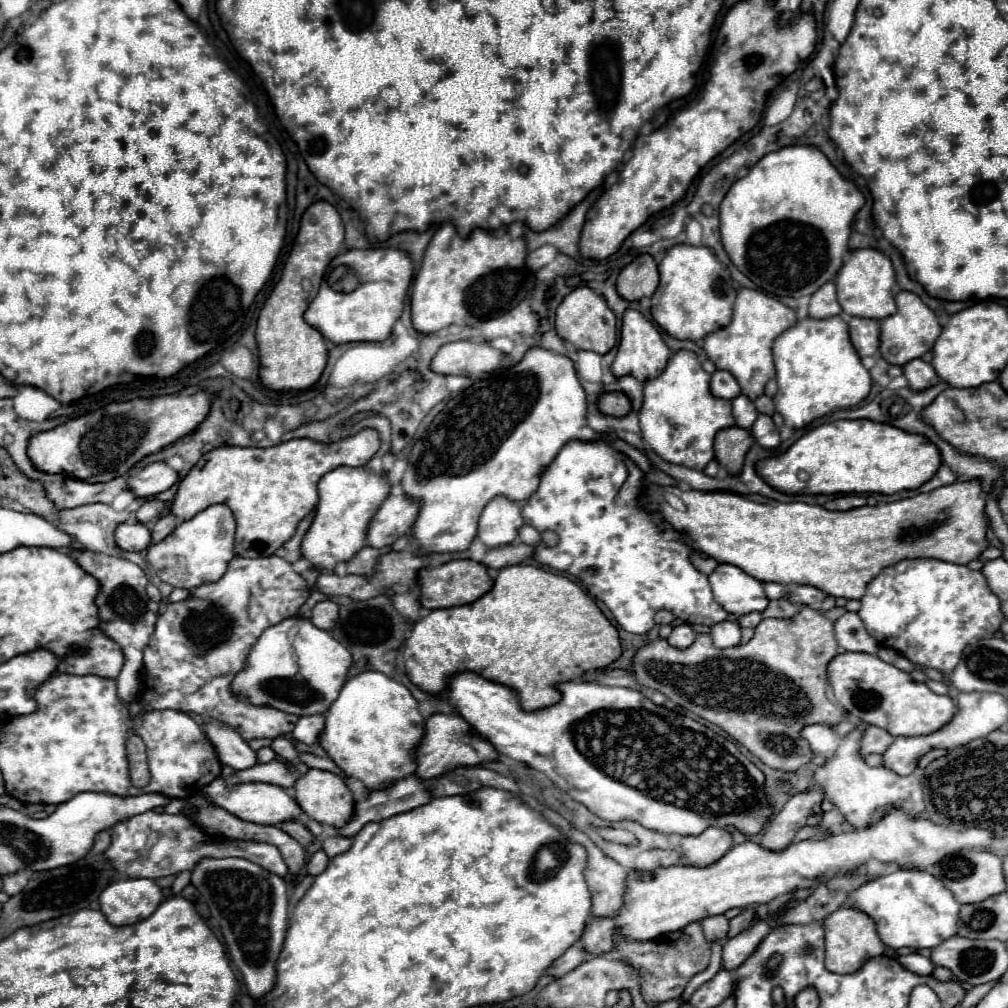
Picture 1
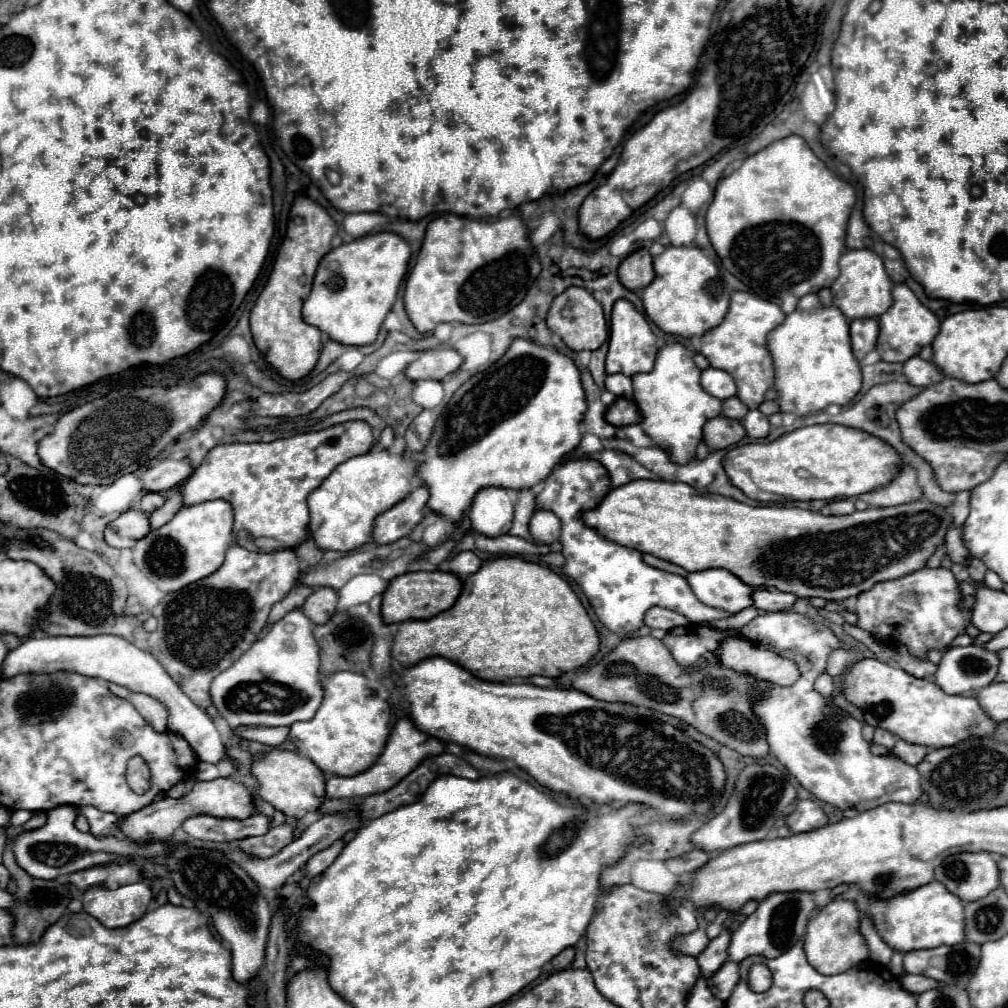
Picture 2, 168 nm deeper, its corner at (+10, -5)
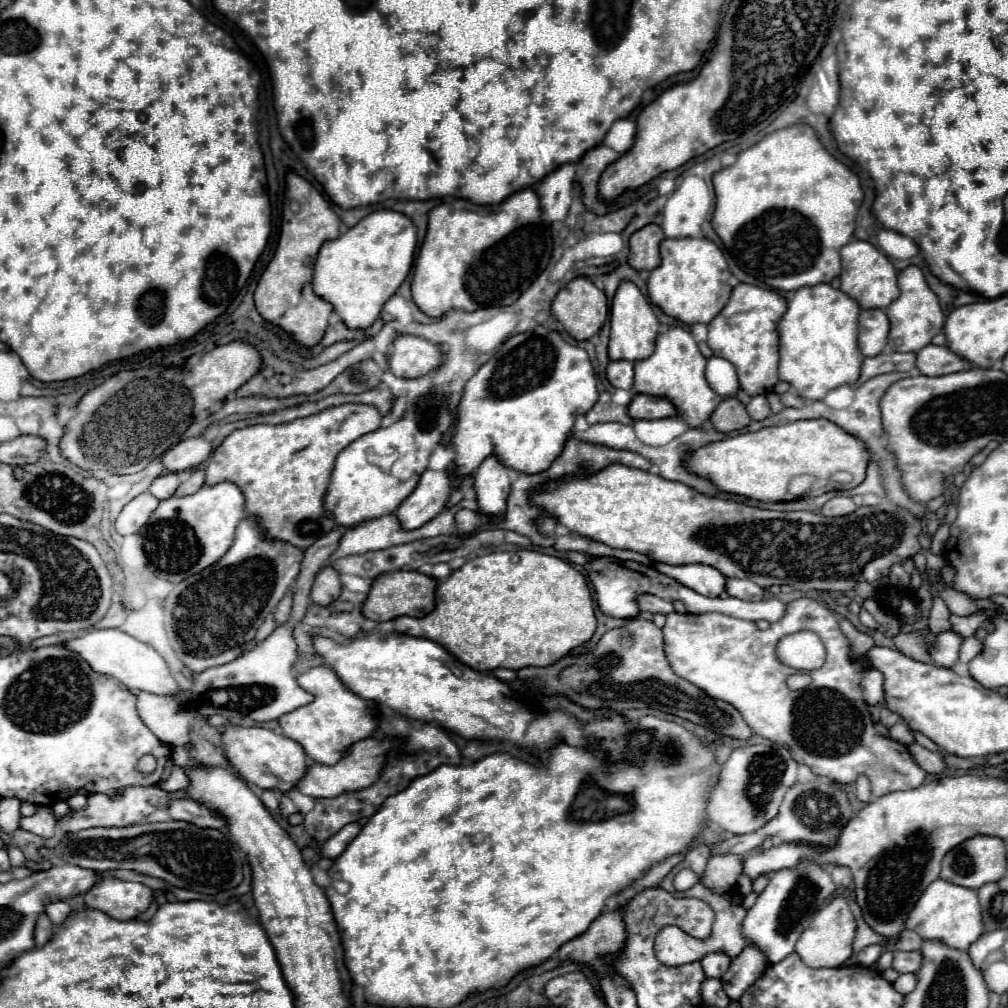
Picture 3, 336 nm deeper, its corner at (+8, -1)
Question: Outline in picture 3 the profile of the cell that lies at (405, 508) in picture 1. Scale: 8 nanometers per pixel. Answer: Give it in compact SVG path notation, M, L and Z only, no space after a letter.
M426 469L416 489L400 503L396 515L406 529L418 529L434 519L444 507L452 493L450 471Z

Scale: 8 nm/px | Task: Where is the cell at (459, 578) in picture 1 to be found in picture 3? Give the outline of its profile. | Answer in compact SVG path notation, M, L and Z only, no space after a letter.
M418 571L382 573L372 581L368 597L362 603L362 615L366 619L378 621L378 623L394 621L400 615L424 617L434 609L434 589L436 589L436 581L432 577L428 577L428 575L418 573Z

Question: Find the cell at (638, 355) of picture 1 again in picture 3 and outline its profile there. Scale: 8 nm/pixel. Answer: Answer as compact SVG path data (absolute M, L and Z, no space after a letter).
M622 281L620 287L616 289L616 295L612 299L612 311L610 311L610 345L608 345L610 359L612 361L646 359L646 355L654 351L654 335L658 335L658 331L660 331L660 323L648 299L632 281Z

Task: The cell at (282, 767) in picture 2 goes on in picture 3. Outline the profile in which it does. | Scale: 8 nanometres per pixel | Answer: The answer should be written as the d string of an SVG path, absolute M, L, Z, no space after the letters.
M226 721L226 725L222 727L222 747L228 763L240 773L240 777L244 777L248 783L258 785L260 789L294 789L294 779L298 779L298 775L306 771L308 763L306 753L292 739L274 733L272 729L246 727L232 721Z

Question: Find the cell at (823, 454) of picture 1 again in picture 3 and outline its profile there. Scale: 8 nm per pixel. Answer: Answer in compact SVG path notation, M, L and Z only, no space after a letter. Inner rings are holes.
M806 419L708 443L696 451L688 451L682 465L686 471L710 479L724 493L772 503L794 501L804 495L816 497L828 491L854 489L866 477L868 459L870 453L860 439L842 431L828 419ZM840 473L848 473L850 481L840 481ZM800 475L806 477L806 487L792 489L790 481Z

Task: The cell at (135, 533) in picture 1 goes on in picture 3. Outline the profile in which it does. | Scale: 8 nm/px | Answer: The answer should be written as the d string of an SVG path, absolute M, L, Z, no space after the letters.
M140 493L120 511L116 519L116 531L120 535L136 533L146 523L146 519L152 515L154 507L158 507L158 499L150 493Z

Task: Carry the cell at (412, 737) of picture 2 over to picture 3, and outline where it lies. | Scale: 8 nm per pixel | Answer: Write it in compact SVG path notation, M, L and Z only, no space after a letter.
M374 737L356 741L346 749L344 757L336 765L322 765L322 763L308 765L304 777L296 783L294 789L310 797L334 797L348 791L358 791L362 787L370 787L372 783L378 781L378 771L382 771L384 753L386 753L386 743L378 743L378 739Z

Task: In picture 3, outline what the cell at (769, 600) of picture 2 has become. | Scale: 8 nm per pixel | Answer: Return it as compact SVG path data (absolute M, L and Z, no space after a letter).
M726 579L726 593L746 601L758 601L762 599L764 589L752 583L750 579Z

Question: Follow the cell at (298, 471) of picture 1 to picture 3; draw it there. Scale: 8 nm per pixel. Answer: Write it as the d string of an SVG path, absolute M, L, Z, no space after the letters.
M344 403L338 407L328 407L316 415L294 419L282 425L252 425L230 433L224 443L212 453L214 457L208 459L206 483L220 483L232 481L242 487L246 497L246 511L248 515L256 515L266 529L266 535L272 539L282 539L294 547L306 549L322 535L330 533L336 527L332 513L324 507L324 495L330 485L330 475L334 469L334 461L342 449L346 449L358 437L376 431L382 423L382 415L374 405L362 403Z

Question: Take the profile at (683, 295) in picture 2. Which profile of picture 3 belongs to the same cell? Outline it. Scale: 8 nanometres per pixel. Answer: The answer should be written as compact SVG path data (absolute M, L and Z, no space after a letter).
M664 239L660 245L662 263L650 271L648 277L648 297L654 305L658 305L666 315L684 321L688 325L694 323L710 323L718 311L730 299L730 269L724 259L720 247L710 239Z

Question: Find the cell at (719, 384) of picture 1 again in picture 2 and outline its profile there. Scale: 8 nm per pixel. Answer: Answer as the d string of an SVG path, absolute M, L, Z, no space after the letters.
M706 369L702 371L702 387L716 399L726 401L736 395L736 385L734 379L720 369Z

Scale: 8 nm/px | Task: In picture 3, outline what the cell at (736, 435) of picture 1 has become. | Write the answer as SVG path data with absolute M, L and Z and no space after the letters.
M724 399L712 413L712 425L716 431L720 433L730 433L730 431L738 431L744 429L752 419L746 413L746 407L736 399Z

